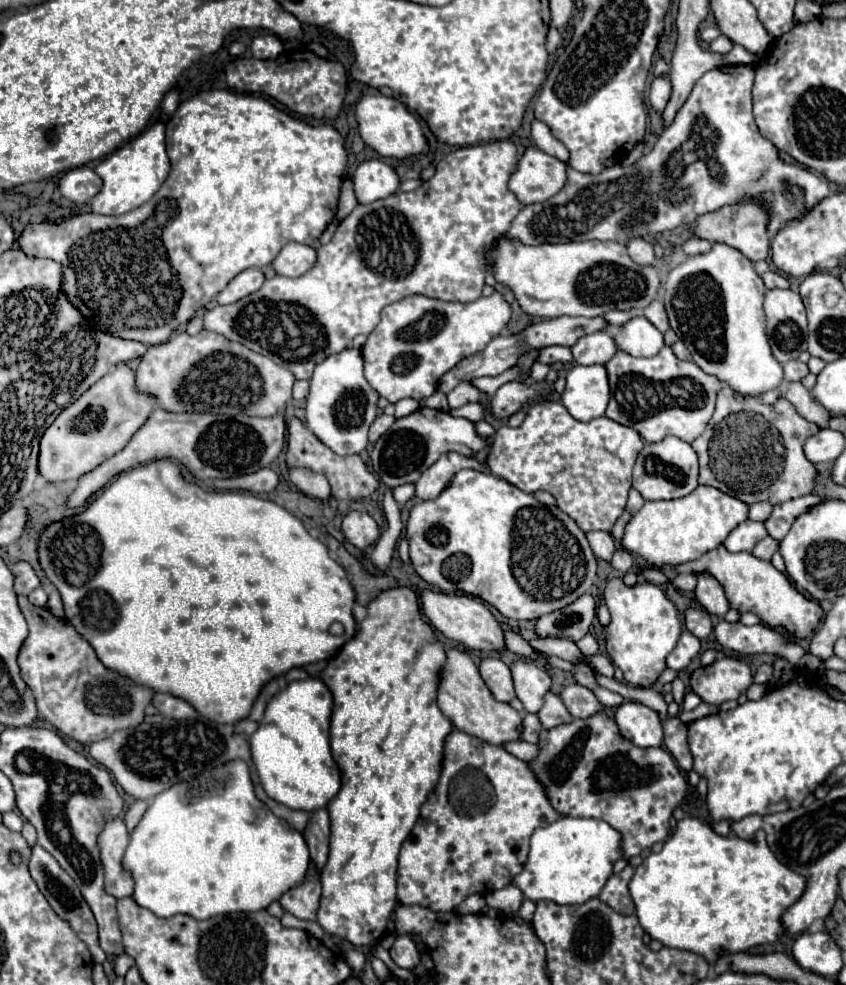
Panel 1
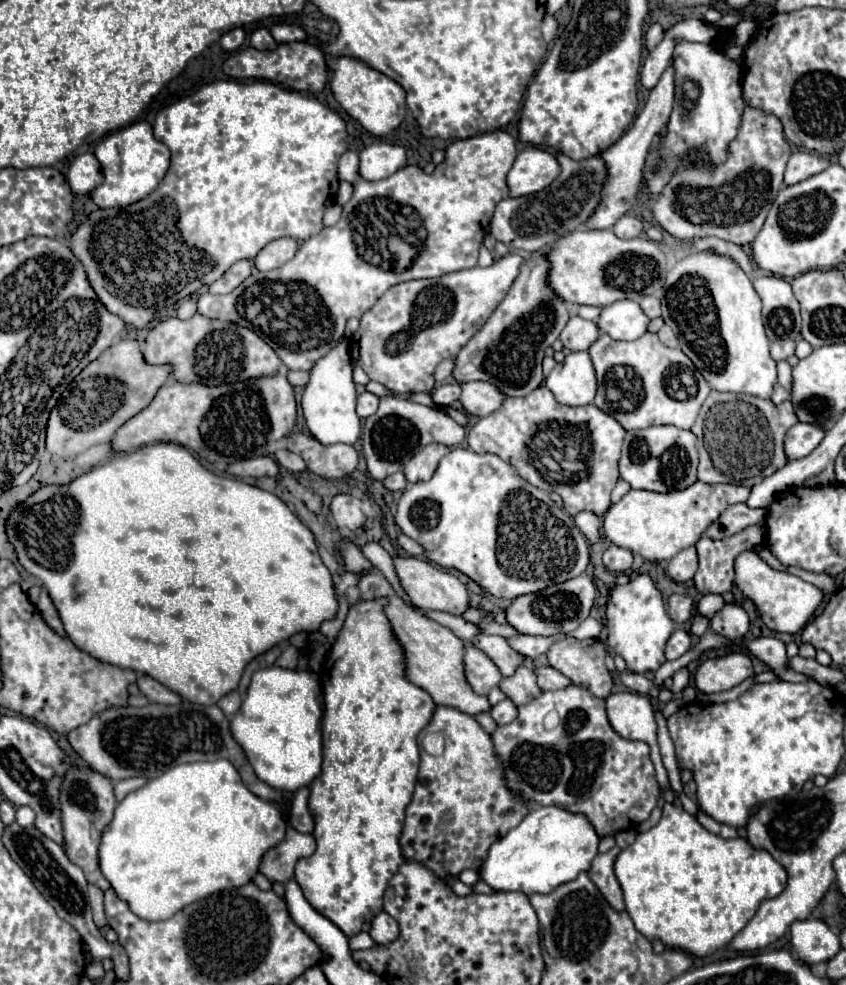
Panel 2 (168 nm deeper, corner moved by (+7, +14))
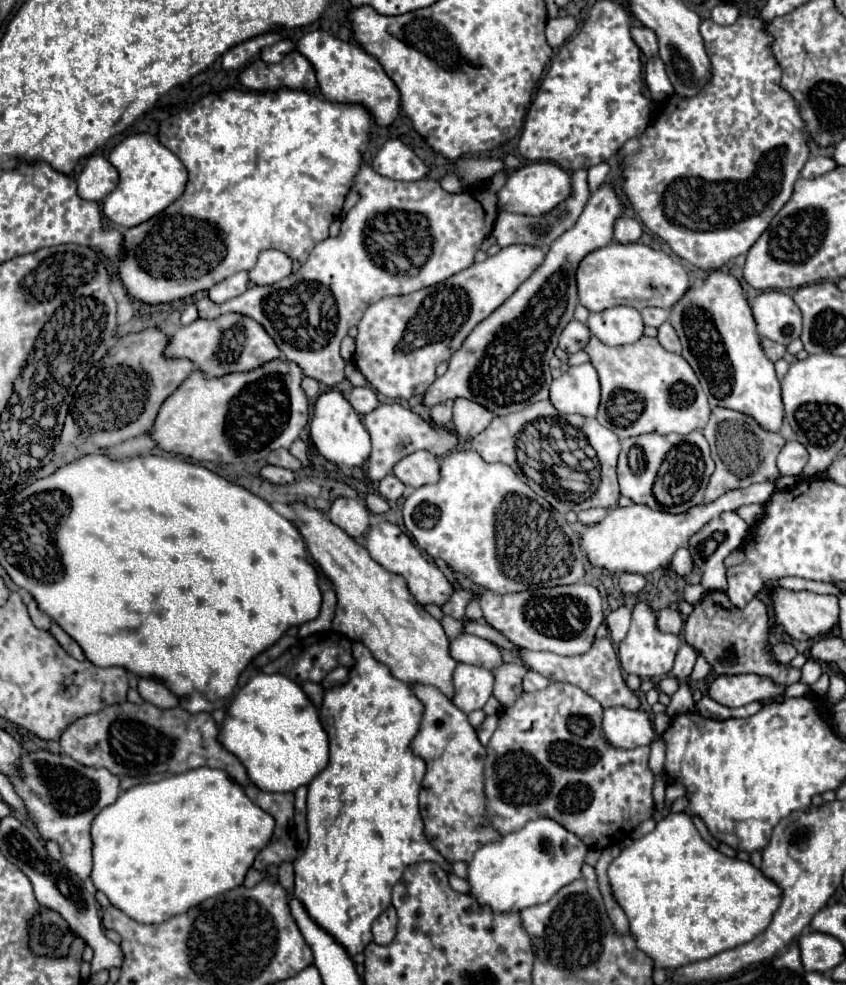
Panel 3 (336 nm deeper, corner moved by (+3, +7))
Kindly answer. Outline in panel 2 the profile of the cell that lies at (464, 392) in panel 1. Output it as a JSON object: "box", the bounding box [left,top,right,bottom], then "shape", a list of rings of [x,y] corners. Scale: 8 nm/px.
{"box":[432,384,460,406],"shape":[[[444,384],[432,392],[432,400],[436,406],[456,406],[460,398],[460,384]]]}

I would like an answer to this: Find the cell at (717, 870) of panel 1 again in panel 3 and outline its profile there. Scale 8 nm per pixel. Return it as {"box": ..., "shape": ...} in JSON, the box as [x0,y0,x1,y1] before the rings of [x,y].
{"box":[608,813,780,969],"shape":[[[668,813],[664,819],[660,819],[656,823],[656,829],[640,839],[636,839],[630,847],[626,847],[608,867],[608,879],[610,879],[610,887],[612,893],[616,897],[616,901],[620,903],[620,907],[624,909],[628,921],[630,921],[630,933],[634,935],[638,949],[644,951],[648,957],[652,957],[654,967],[662,967],[662,969],[678,969],[682,965],[700,961],[700,959],[708,959],[712,955],[718,955],[720,951],[738,947],[740,943],[748,943],[752,941],[756,935],[760,935],[760,931],[764,931],[764,927],[768,927],[768,923],[772,921],[772,915],[776,913],[776,907],[780,905],[780,887],[776,887],[776,883],[772,883],[770,879],[764,879],[764,873],[760,869],[756,869],[752,863],[748,861],[740,861],[736,857],[728,857],[724,853],[720,853],[718,849],[714,849],[710,843],[706,843],[700,833],[696,831],[694,823],[690,821],[690,817],[686,813]]]}

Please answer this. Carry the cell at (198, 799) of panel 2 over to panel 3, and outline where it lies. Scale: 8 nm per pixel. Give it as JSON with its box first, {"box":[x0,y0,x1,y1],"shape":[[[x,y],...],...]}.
{"box":[90,767,274,925],"shape":[[[198,767],[158,783],[142,783],[122,793],[114,805],[96,815],[92,823],[94,869],[90,879],[130,919],[146,925],[164,923],[210,897],[240,887],[260,847],[272,839],[274,825],[272,815],[254,805],[224,769]]]}

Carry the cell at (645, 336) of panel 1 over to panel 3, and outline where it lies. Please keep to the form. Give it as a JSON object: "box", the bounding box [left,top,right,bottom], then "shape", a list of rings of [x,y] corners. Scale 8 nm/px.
{"box":[588,307,644,345],"shape":[[[612,307],[602,313],[592,313],[588,319],[590,331],[606,345],[628,345],[644,333],[644,323],[634,307]]]}

